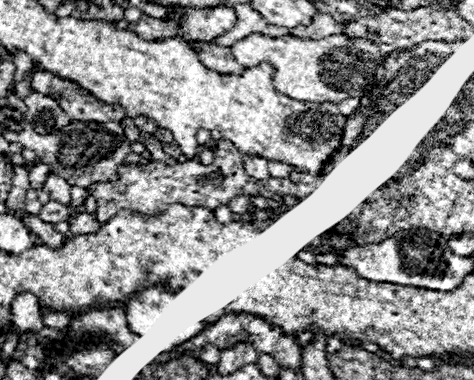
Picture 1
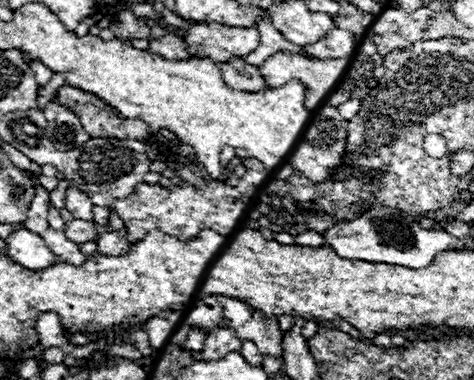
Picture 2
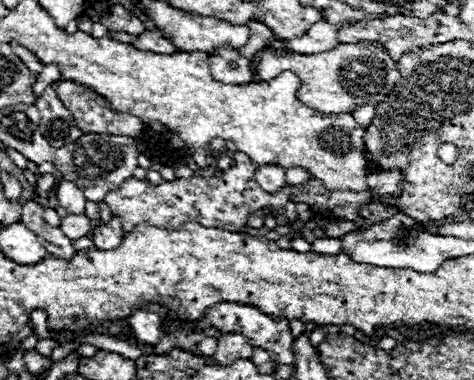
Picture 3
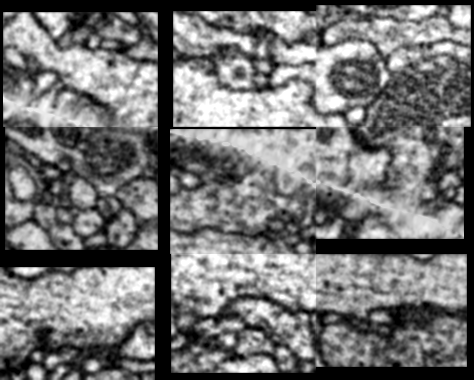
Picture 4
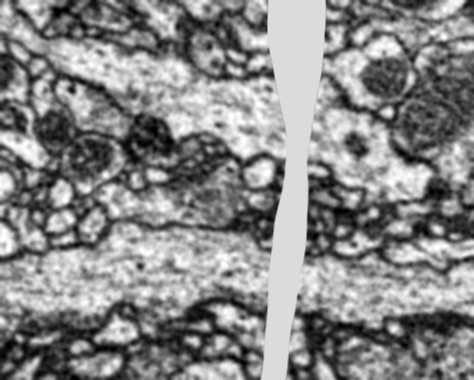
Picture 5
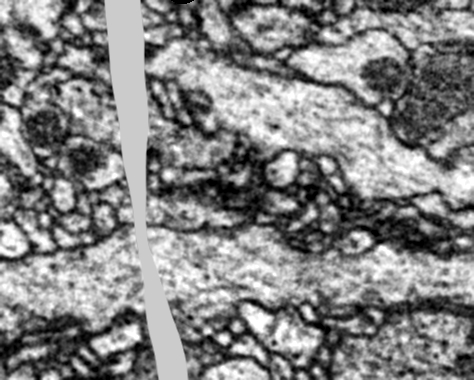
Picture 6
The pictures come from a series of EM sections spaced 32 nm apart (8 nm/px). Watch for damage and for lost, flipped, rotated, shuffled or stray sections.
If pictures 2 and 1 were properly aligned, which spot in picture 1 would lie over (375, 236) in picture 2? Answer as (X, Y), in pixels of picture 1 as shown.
(403, 259)

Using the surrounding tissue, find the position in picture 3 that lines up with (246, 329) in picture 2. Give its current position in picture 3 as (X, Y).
(257, 335)

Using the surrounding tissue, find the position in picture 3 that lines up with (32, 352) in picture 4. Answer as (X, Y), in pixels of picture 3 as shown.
(28, 336)

